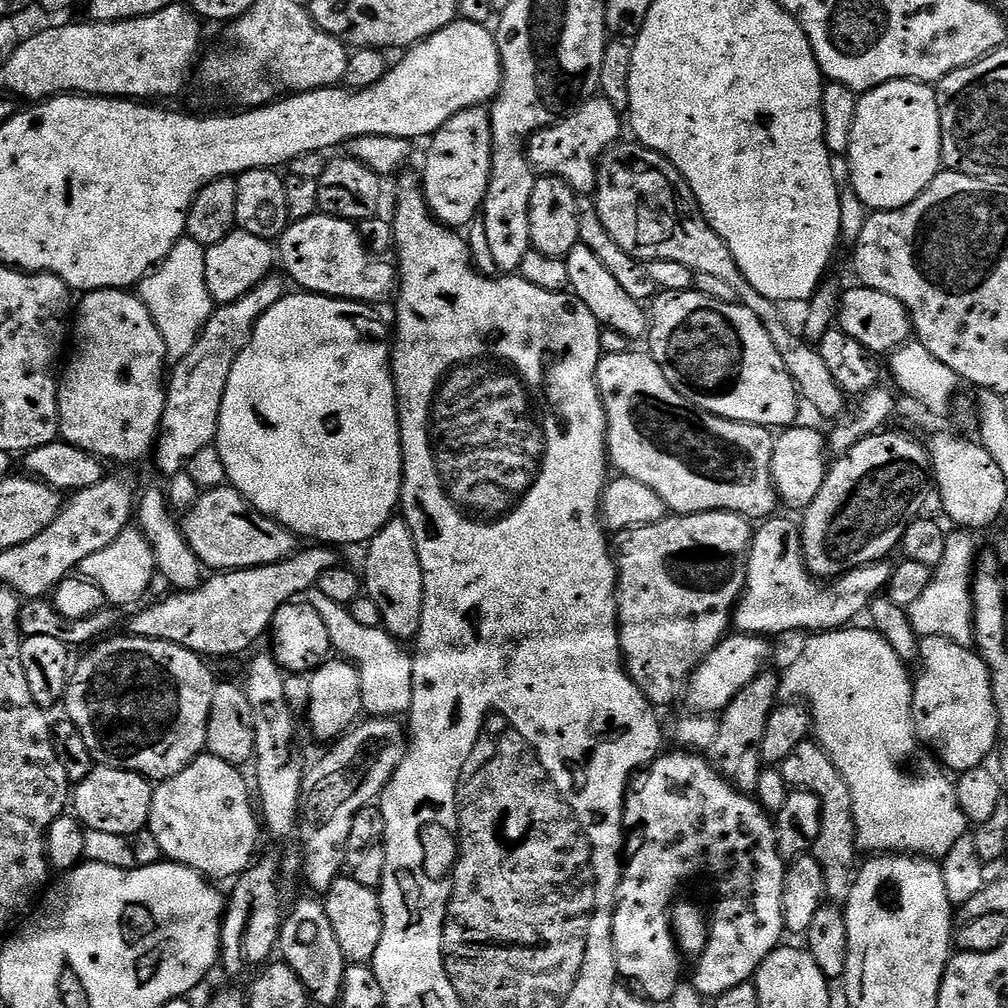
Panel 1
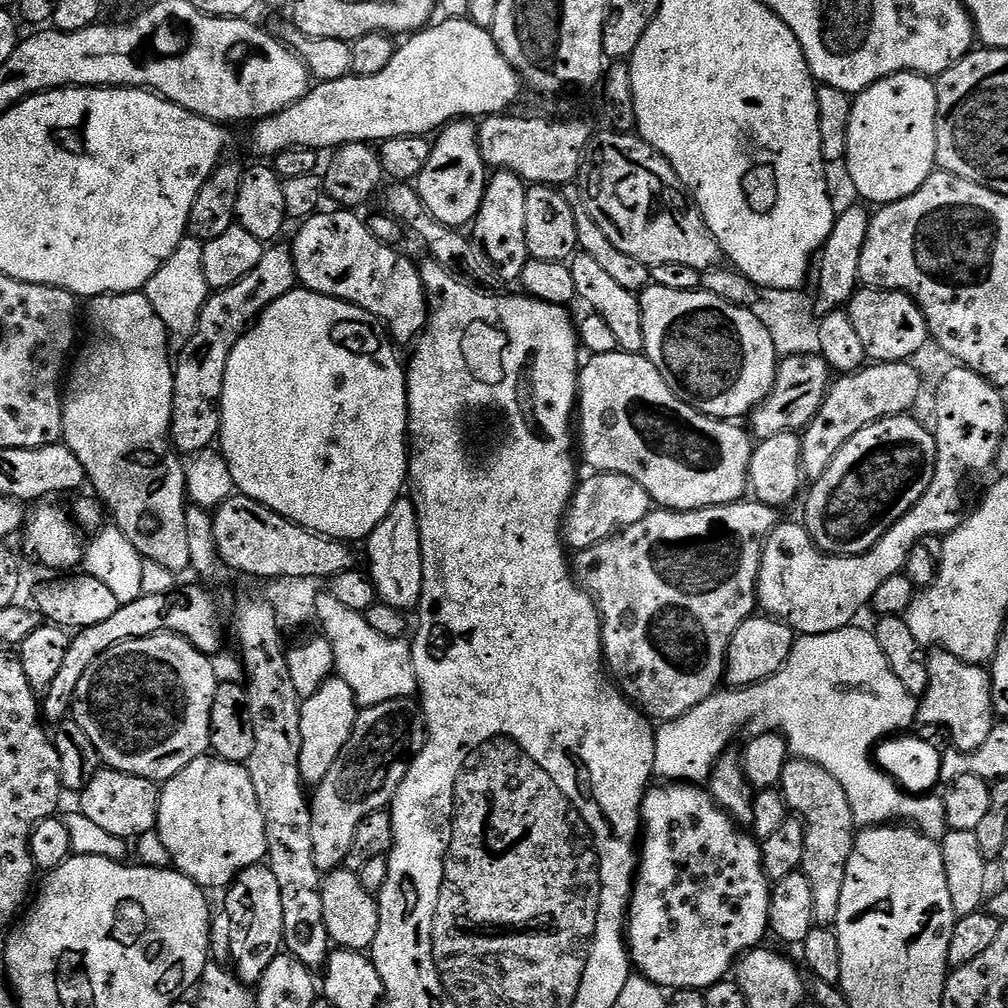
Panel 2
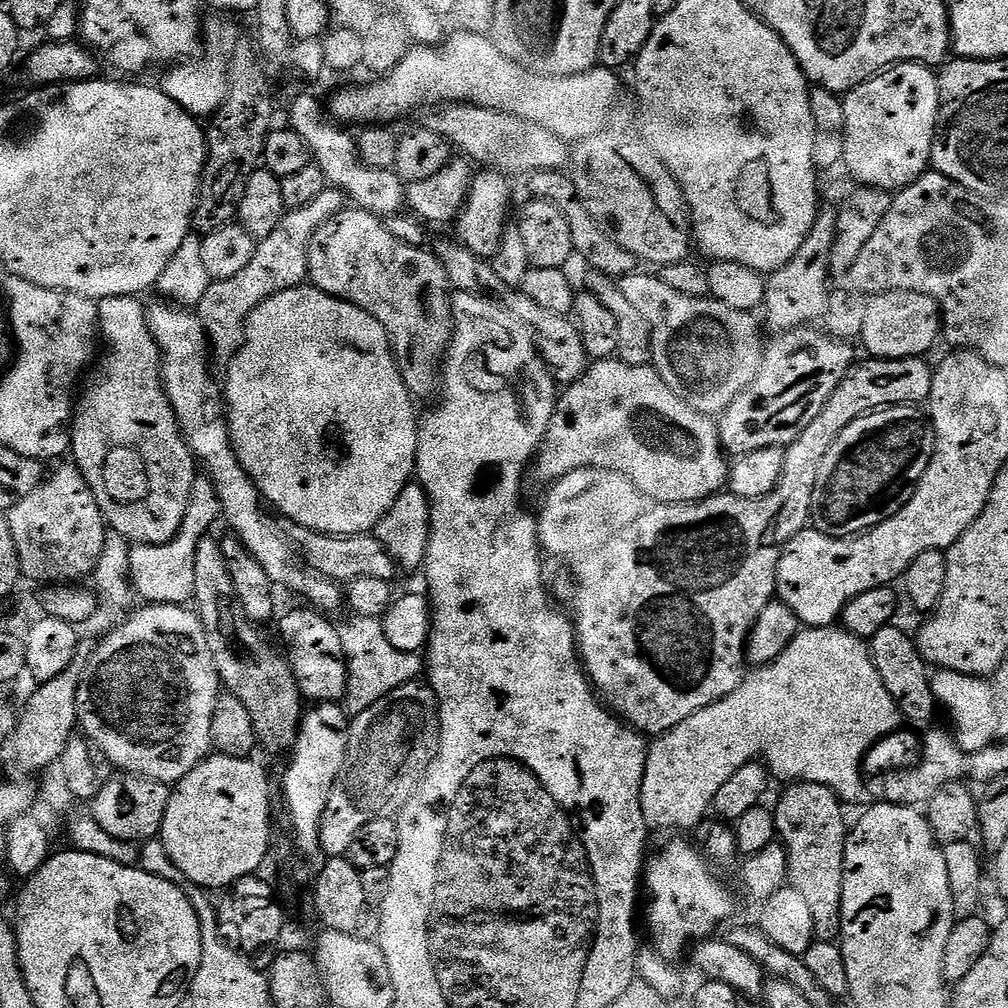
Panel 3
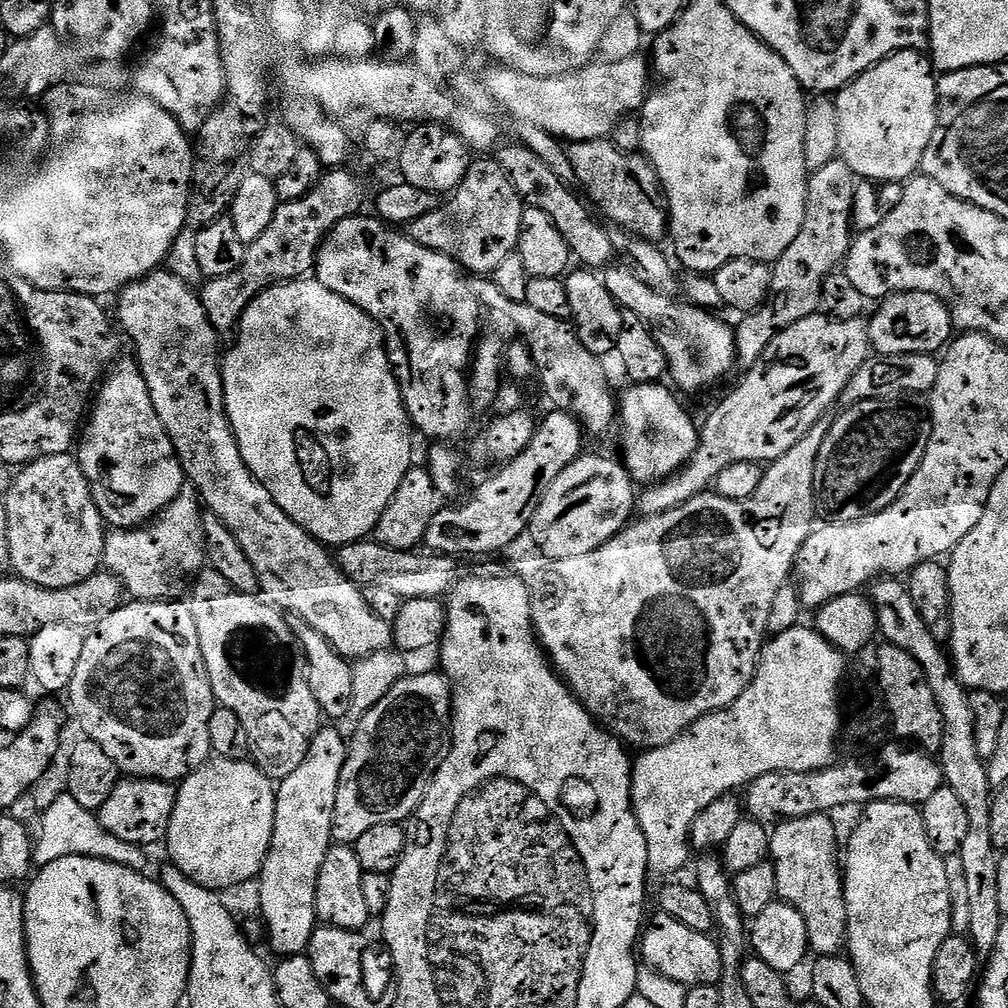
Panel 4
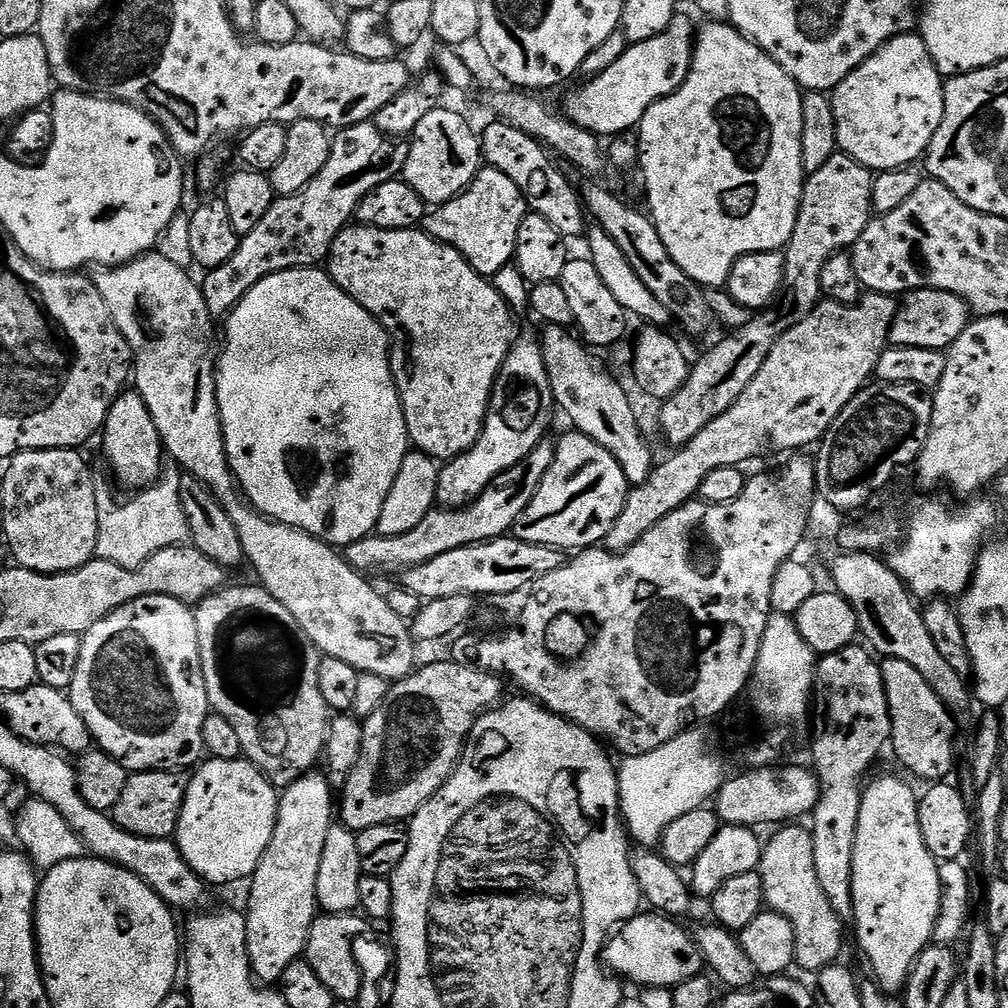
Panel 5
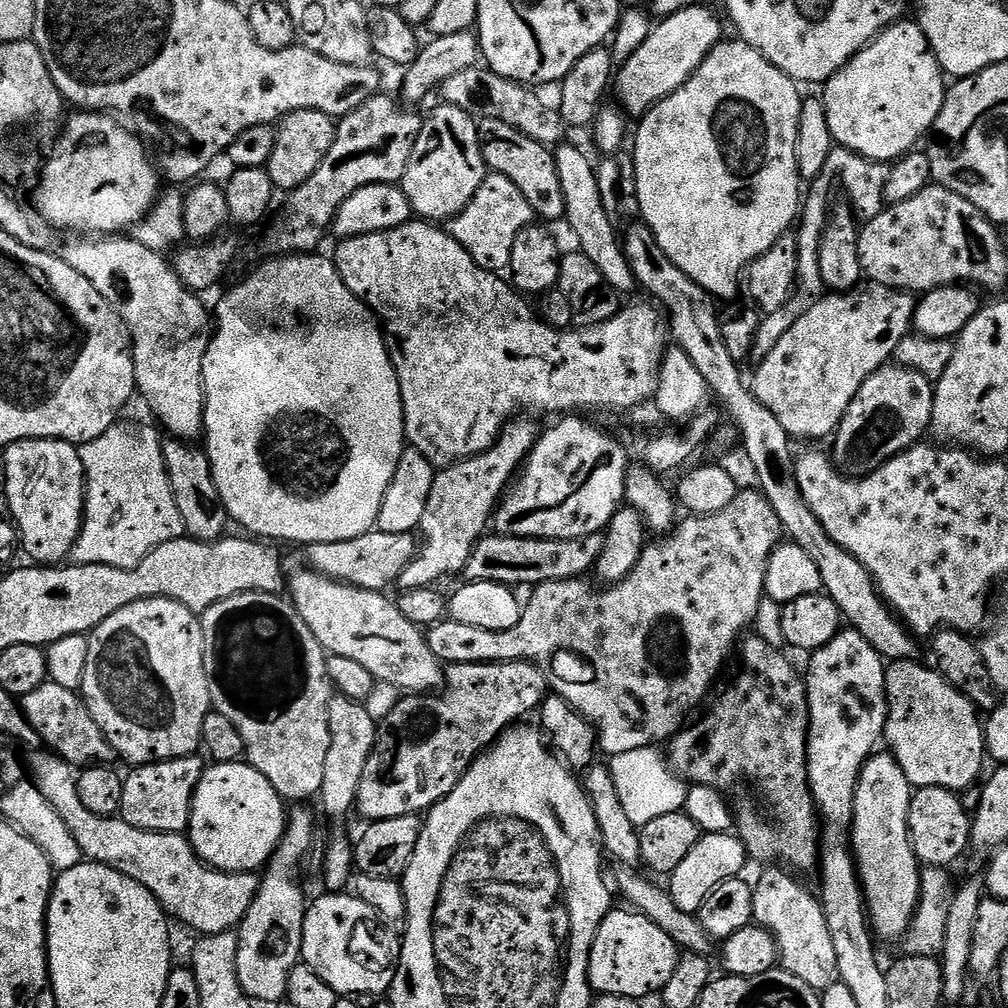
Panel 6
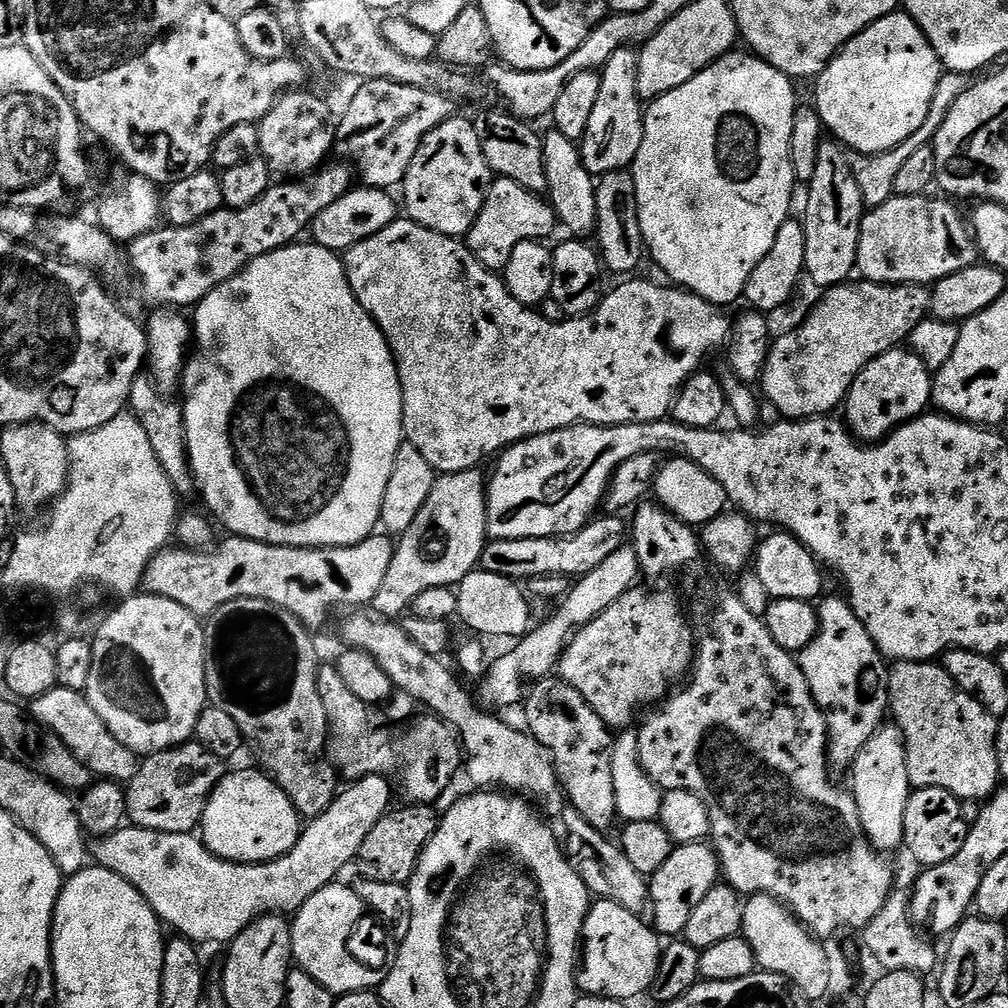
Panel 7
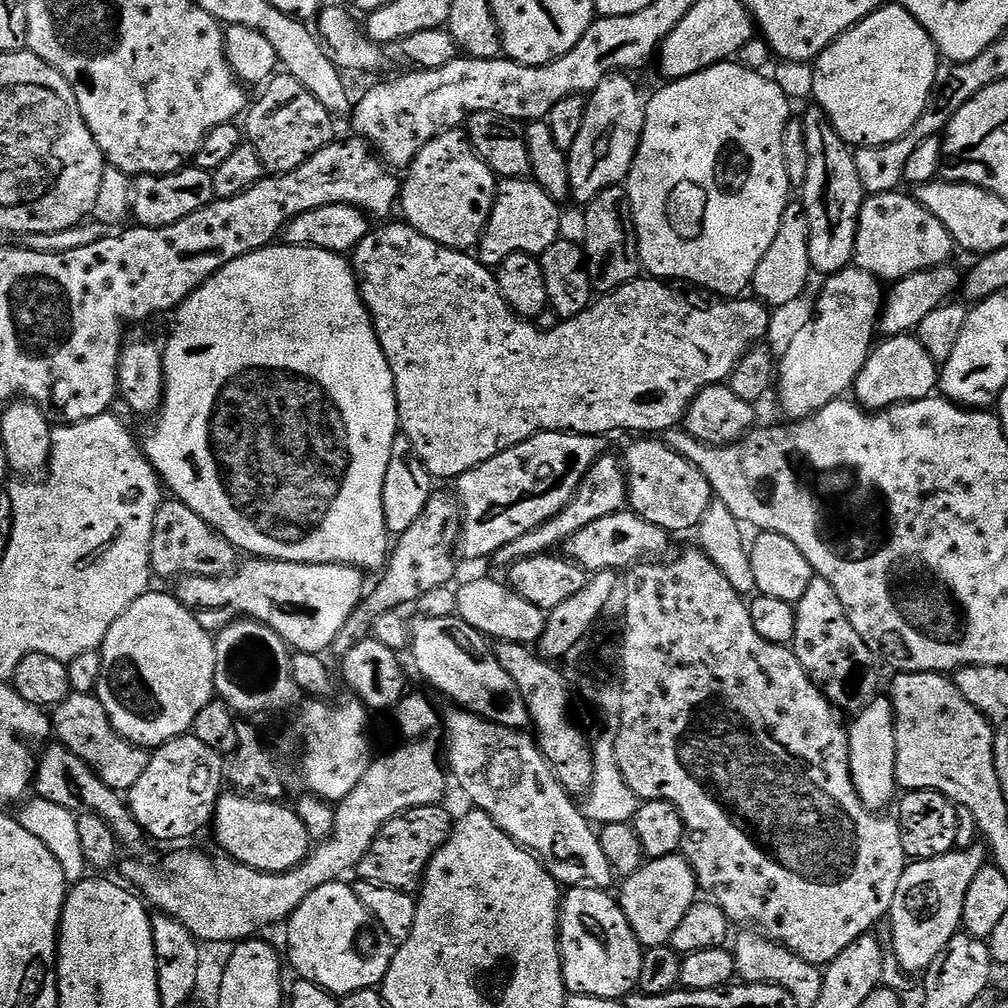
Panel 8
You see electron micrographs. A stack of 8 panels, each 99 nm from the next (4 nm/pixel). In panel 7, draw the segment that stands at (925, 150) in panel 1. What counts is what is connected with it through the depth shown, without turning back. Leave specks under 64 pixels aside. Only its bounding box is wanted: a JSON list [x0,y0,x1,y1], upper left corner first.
[814,10,941,152]

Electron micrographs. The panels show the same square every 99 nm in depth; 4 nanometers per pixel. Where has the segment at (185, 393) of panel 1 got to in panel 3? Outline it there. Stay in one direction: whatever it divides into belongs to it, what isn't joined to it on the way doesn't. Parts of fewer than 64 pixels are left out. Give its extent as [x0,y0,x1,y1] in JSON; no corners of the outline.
[198,186,346,366]

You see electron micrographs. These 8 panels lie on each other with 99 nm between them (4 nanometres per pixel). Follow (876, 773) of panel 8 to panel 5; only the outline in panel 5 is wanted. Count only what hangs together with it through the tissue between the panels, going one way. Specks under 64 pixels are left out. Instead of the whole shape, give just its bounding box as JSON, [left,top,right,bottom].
[852,776,940,994]

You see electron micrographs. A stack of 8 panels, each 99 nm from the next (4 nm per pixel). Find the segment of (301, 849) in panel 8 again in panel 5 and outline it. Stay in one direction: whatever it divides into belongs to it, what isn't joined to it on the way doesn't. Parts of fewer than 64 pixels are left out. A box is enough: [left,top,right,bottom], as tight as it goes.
[174,758,277,885]

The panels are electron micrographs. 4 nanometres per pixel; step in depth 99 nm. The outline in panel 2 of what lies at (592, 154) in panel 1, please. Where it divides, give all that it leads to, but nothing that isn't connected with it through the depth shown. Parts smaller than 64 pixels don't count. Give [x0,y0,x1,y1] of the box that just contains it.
[479,114,594,186]

